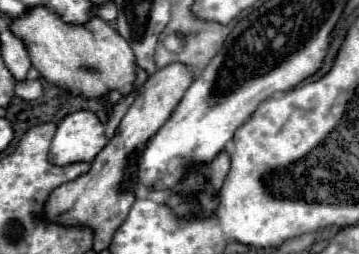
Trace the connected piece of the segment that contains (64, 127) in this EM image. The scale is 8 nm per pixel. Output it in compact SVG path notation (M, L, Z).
M76 111L58 125L50 147L50 161L60 167L94 161L94 155L98 155L106 143L108 139L100 119L92 111Z

